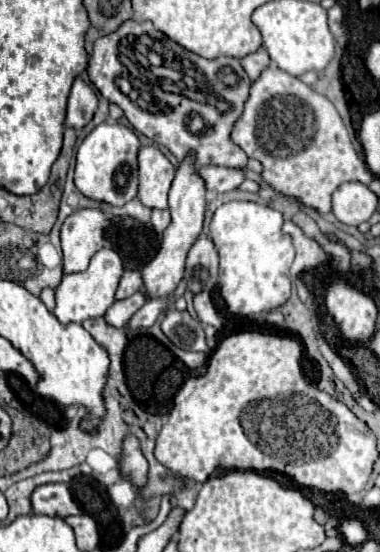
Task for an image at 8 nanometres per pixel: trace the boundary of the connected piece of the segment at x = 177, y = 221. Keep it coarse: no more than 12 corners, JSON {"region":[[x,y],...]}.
{"region":[[189,151],[169,191],[171,225],[141,271],[149,297],[183,279],[201,235],[205,181]]}

